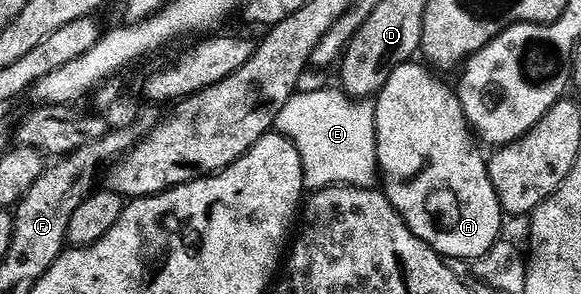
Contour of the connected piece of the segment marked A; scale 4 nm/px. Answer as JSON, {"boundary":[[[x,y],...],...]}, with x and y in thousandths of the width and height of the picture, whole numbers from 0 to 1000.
{"boundary":[[[704,207],[678,235],[671,276],[664,276],[645,340],[647,503],[657,646],[701,752],[702,776],[759,874],[824,884],[862,820],[861,769],[871,748],[871,721],[840,599],[840,541],[819,503],[821,476],[792,354],[790,320],[780,299],[776,310],[761,272],[749,269],[735,241],[738,231],[730,228]]]}

